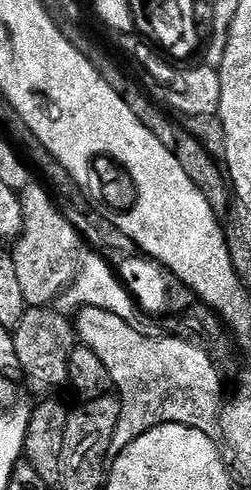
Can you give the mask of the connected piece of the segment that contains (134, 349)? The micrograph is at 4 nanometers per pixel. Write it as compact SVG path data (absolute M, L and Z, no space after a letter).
M91 307L77 310L75 314L75 333L80 344L86 345L107 367L107 371L113 380L113 389L121 402L121 415L119 423L115 427L115 435L111 439L108 448L109 460L118 458L127 451L127 447L139 435L151 431L156 425L190 425L193 429L203 431L214 439L221 437L221 377L219 366L213 362L213 358L199 347L187 343L178 337L168 335L147 336L139 332L135 327L128 325L119 315L111 311L103 311L99 307Z

